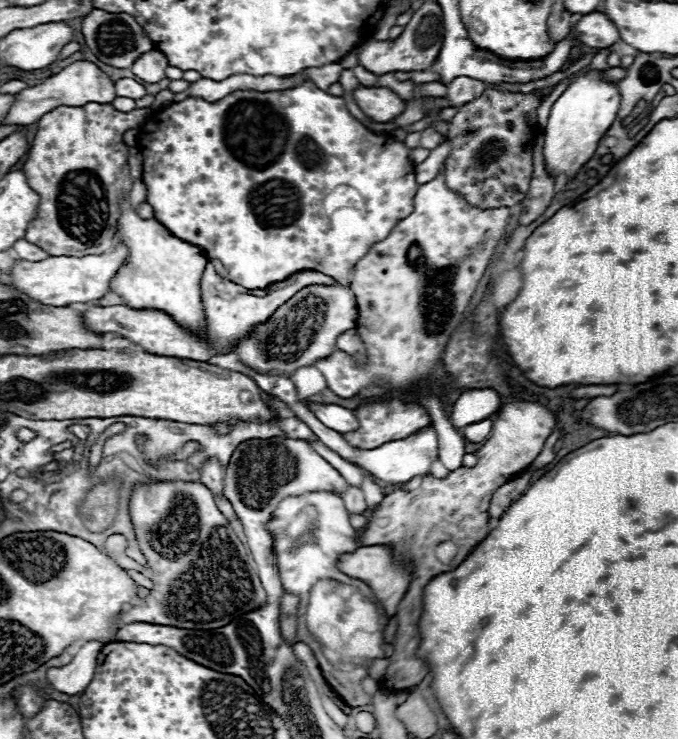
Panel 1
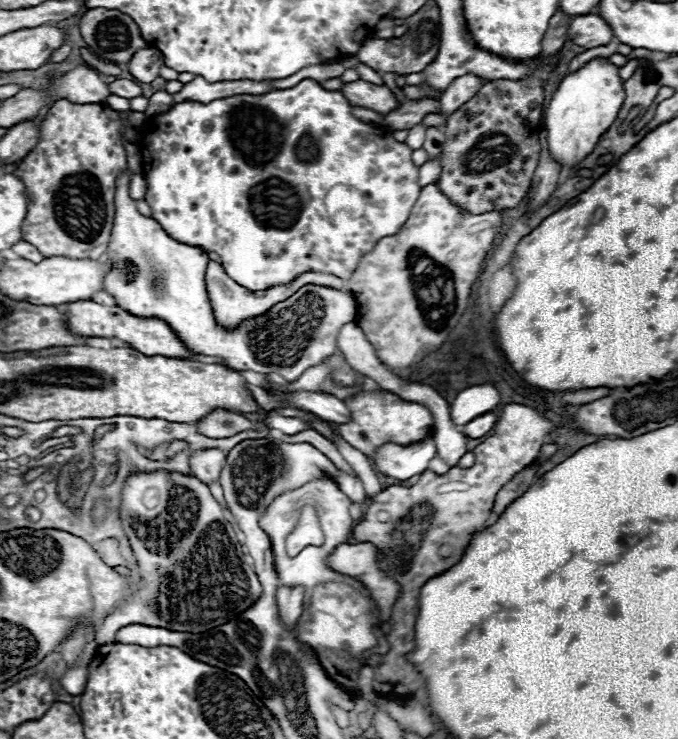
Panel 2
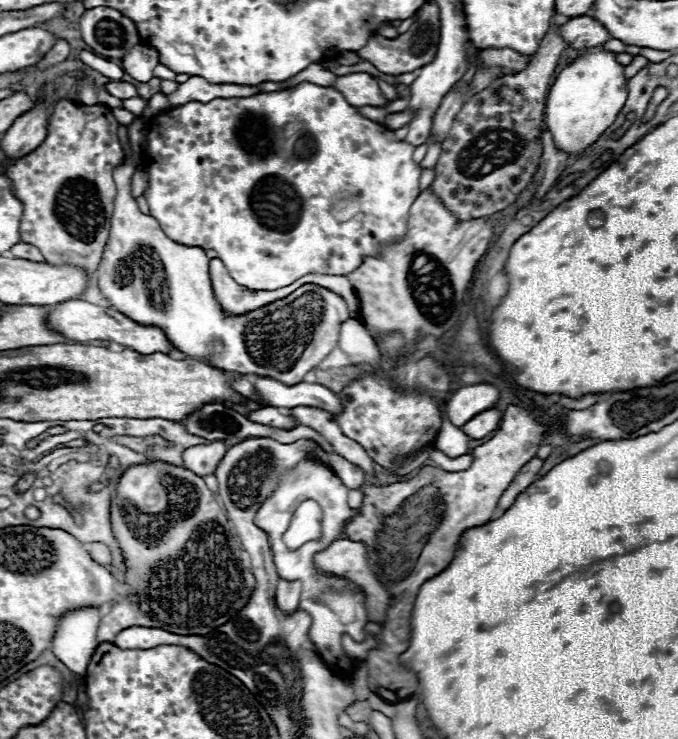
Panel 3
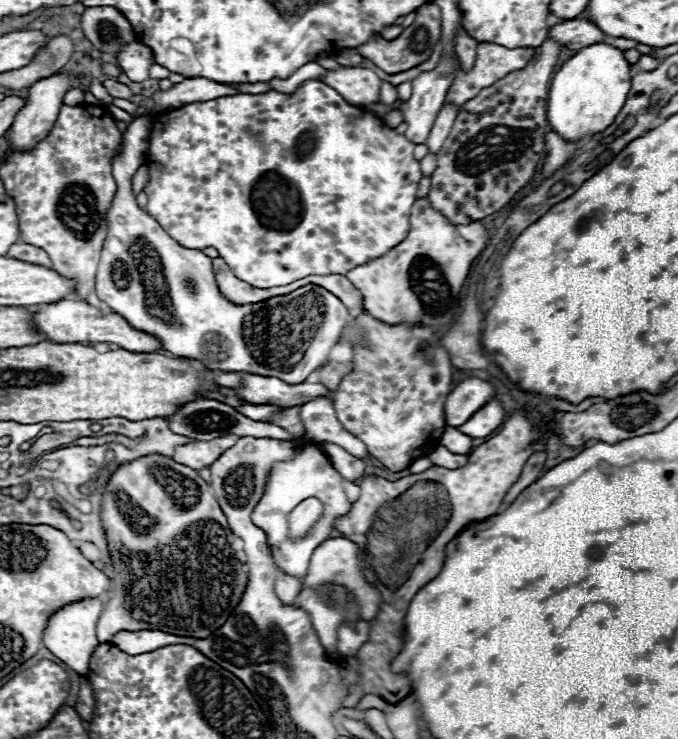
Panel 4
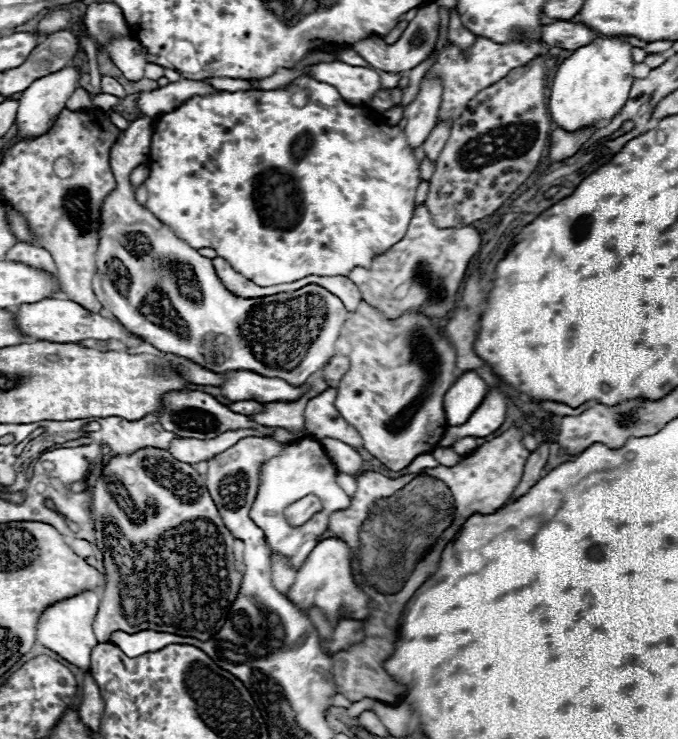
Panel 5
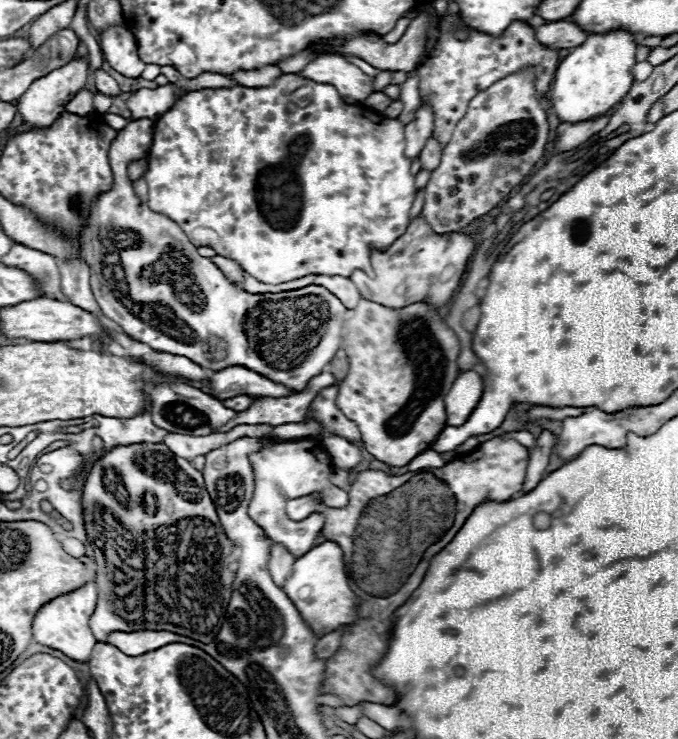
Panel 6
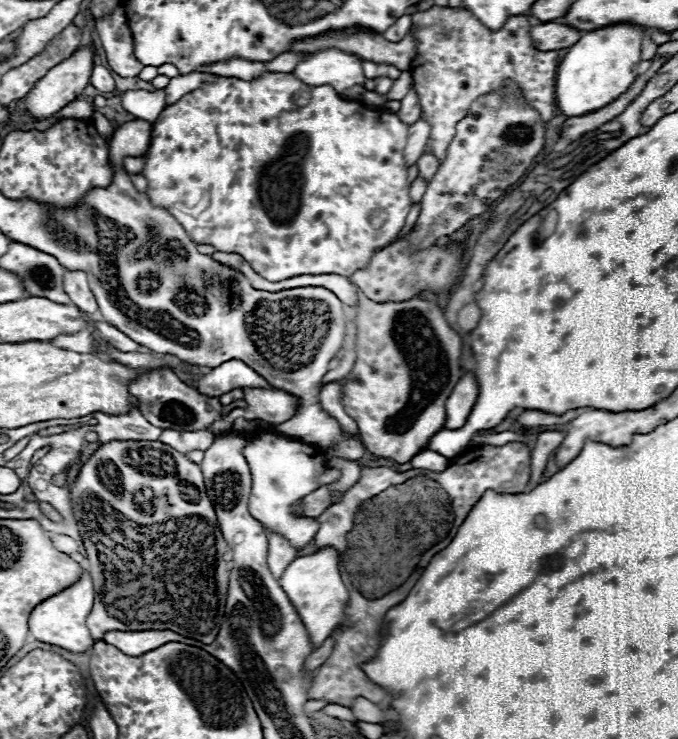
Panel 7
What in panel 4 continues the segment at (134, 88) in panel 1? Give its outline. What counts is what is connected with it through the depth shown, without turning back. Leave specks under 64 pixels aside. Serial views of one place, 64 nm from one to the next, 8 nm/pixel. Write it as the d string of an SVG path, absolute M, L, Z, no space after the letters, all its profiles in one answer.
M106 80L106 82L104 82L104 86L106 86L108 94L110 94L110 96L114 96L114 98L130 98L130 96L132 96L130 88L128 88L126 84L116 82L116 80Z

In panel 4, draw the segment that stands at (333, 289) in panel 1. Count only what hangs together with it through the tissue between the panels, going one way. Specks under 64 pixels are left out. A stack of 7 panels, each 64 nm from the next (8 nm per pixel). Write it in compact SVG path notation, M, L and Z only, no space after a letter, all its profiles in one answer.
M138 116L134 118L130 124L128 124L128 130L124 132L124 138L122 138L122 148L120 148L120 156L114 158L112 162L112 174L114 174L114 180L118 184L118 192L112 200L112 206L108 210L108 236L106 236L106 242L104 242L104 248L102 248L102 256L100 256L100 264L98 264L98 274L96 274L96 292L100 296L100 300L104 300L114 312L118 312L120 316L124 316L130 326L134 326L136 330L144 330L148 334L154 334L160 342L162 342L162 348L176 354L176 356L182 356L182 358L194 358L194 360L200 360L206 368L210 370L224 370L224 372L254 372L254 374L260 374L260 376L274 376L274 378L280 378L280 380L286 380L288 384L300 384L306 380L306 376L314 370L318 370L320 366L324 366L324 362L328 360L328 354L332 350L332 346L340 340L340 334L342 334L342 328L346 326L346 322L350 320L350 314L346 310L346 306L330 292L326 292L324 288L316 286L316 284L306 284L286 296L276 296L276 298L270 298L266 302L258 302L258 304L252 304L252 306L234 306L230 304L218 290L216 286L216 280L214 280L214 274L212 274L212 258L208 258L202 250L196 250L196 248L184 248L180 246L176 240L172 240L164 230L162 226L144 210L138 208L136 204L136 196L132 194L132 176L134 172L144 164L146 160L146 152L148 152L148 144L150 144L150 128L152 128L152 118L150 116Z

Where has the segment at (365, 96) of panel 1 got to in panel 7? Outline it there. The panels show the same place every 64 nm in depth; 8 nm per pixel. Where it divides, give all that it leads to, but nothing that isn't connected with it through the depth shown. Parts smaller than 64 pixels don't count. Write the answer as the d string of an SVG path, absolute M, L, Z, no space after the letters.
M336 48L320 50L308 54L294 70L294 74L310 84L310 86L324 86L332 84L334 90L348 100L360 100L366 92L364 88L364 72L360 66L360 58Z

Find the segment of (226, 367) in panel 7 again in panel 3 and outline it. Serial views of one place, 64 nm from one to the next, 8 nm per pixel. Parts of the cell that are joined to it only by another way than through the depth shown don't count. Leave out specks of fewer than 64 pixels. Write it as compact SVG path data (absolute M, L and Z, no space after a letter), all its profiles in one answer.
M258 378L256 390L262 398L262 404L270 404L276 408L296 408L296 406L312 406L312 408L326 408L326 412L338 416L342 414L342 402L338 396L320 386L320 384L294 384L286 386L272 378Z

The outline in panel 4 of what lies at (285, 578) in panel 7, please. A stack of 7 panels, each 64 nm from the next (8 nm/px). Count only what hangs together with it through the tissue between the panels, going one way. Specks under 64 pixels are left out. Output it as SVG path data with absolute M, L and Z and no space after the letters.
M330 538L330 540L322 542L314 550L308 574L304 578L304 586L318 588L322 584L342 584L342 586L346 586L350 590L350 594L356 598L356 602L360 604L362 620L374 620L374 616L378 616L378 610L380 610L380 604L382 604L382 596L366 580L364 572L362 572L362 550L354 542L350 542L346 538Z

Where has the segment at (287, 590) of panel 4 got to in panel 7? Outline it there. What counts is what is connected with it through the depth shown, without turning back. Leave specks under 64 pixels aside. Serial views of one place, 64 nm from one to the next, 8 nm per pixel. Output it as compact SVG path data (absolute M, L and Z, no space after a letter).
M268 532L268 540L270 540L270 550L268 550L268 566L270 572L274 574L276 580L280 580L282 572L288 568L288 564L296 558L296 550L278 534Z

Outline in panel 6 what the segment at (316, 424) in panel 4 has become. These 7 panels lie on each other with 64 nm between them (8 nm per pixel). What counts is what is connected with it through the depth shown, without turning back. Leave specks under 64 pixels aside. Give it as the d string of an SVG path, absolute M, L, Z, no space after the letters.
M324 388L310 404L312 418L318 420L330 434L346 438L350 442L360 442L358 426L340 412L340 408L336 406L336 396L338 388Z

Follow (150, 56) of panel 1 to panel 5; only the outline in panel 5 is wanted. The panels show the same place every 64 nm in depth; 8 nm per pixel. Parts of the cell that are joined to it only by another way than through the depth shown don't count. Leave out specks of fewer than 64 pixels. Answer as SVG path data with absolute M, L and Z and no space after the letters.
M116 38L110 44L106 44L106 50L110 52L112 62L124 72L124 76L132 82L144 78L144 68L148 64L146 52L142 44L134 38Z

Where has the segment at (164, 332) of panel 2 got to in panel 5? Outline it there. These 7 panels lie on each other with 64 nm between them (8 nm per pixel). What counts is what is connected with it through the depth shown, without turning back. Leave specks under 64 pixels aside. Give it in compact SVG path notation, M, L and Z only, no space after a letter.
M46 298L38 304L22 304L16 310L16 324L18 328L28 334L34 340L46 340L46 342L82 342L82 340L118 340L122 342L126 348L144 344L146 340L142 340L140 336L134 336L132 332L128 332L118 320L114 318L104 318L96 312L90 312L86 308L82 308L80 304L74 304L72 300L60 300L60 298Z

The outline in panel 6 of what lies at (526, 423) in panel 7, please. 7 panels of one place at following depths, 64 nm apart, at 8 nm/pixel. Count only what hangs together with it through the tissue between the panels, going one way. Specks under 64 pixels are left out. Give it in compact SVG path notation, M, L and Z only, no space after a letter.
M536 406L528 412L530 420L538 420L538 418L550 418L550 420L564 420L564 418L572 418L572 416L580 416L584 414L588 408L554 408L554 406Z

